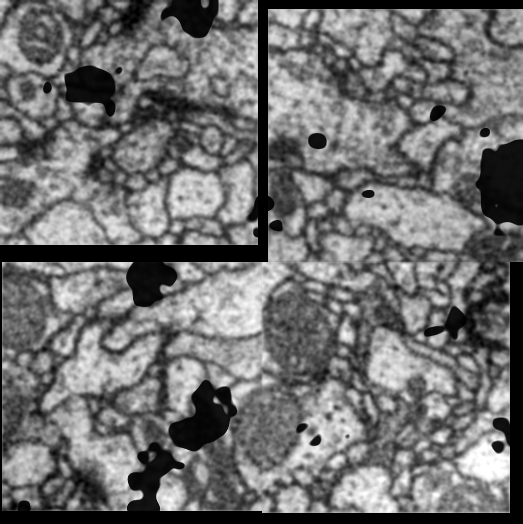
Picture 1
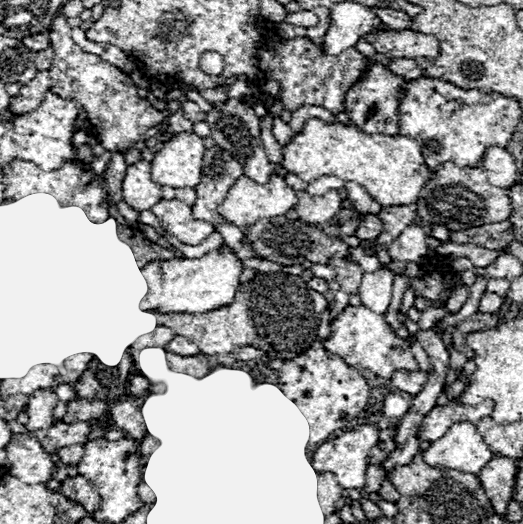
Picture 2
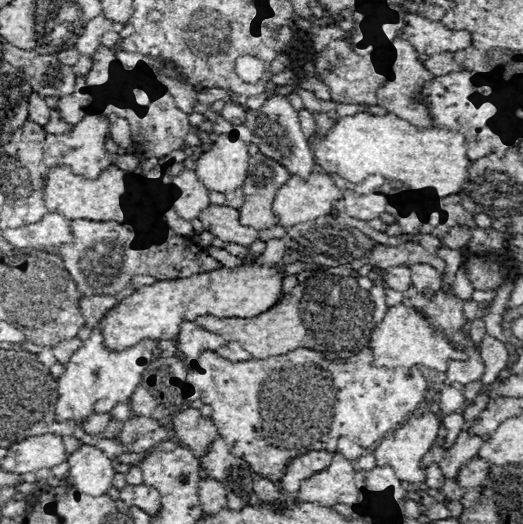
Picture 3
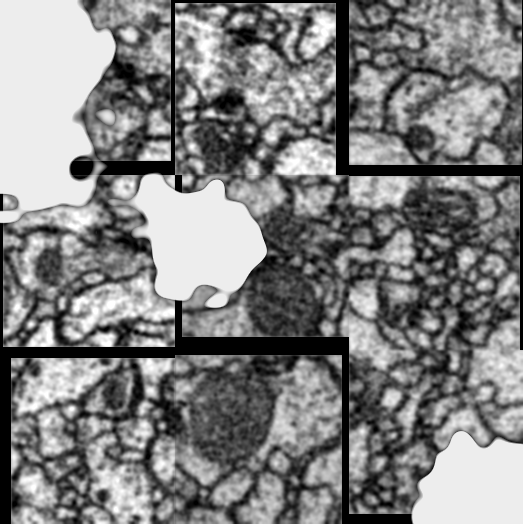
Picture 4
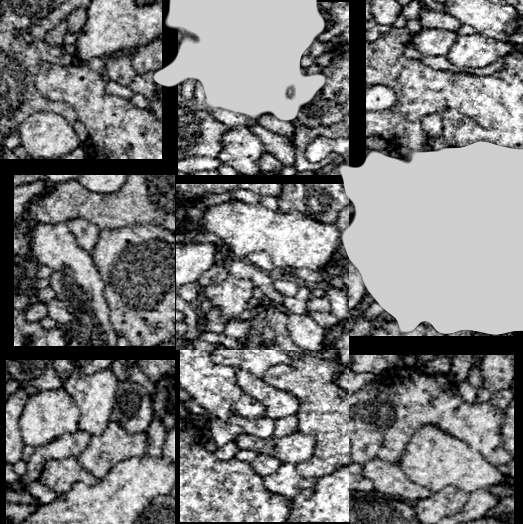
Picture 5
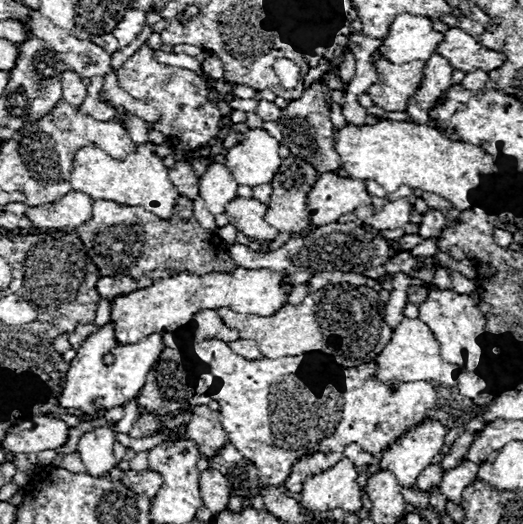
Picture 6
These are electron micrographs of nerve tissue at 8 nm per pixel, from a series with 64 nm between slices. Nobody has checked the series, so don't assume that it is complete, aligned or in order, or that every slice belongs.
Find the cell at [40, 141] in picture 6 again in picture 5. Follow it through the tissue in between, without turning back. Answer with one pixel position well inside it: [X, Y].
[379, 420]

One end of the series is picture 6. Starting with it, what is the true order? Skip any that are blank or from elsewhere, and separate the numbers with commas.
6, 3, 2, 4, 1, 5

